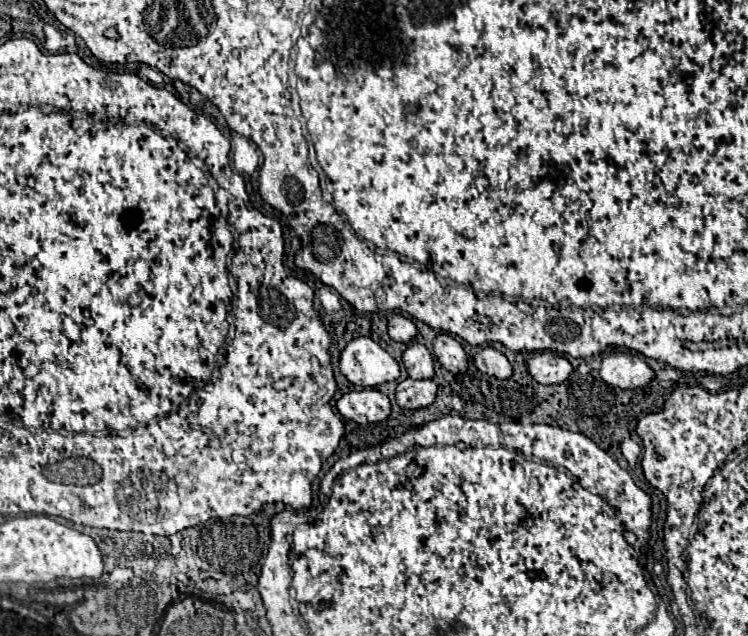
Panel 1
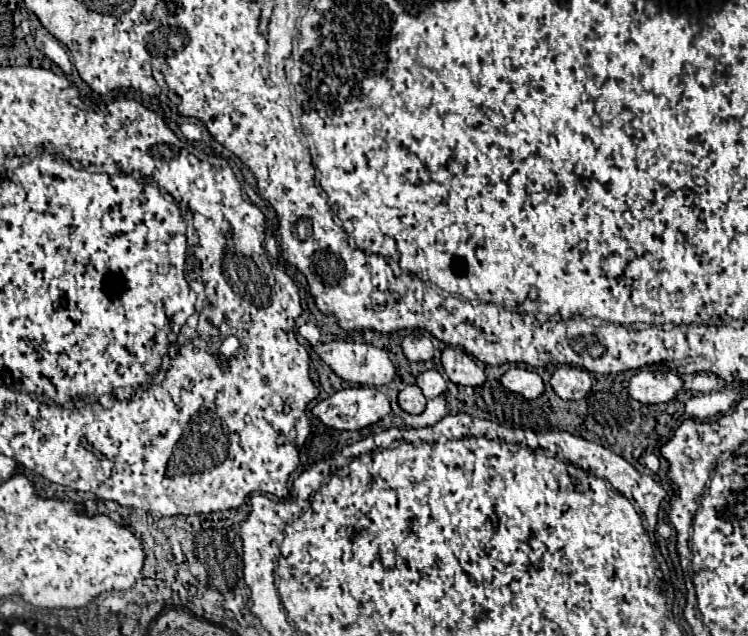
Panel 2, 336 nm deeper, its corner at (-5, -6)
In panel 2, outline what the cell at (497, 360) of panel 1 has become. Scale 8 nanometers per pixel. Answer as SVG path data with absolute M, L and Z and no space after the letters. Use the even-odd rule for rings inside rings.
M512 366L508 368L508 372L504 372L502 376L502 386L524 396L526 400L532 400L532 398L538 398L542 392L544 392L544 382L542 378L532 372L532 370L526 370L526 368L518 368L518 366Z

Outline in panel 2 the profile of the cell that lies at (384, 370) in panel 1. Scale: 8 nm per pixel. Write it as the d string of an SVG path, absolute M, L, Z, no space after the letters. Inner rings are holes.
M360 342L316 344L312 350L332 368L336 376L352 384L382 386L394 380L396 368L380 348Z

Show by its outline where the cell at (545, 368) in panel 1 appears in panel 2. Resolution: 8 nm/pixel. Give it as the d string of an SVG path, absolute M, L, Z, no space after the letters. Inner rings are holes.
M562 366L552 374L550 384L562 400L582 400L590 392L592 378L582 368Z

